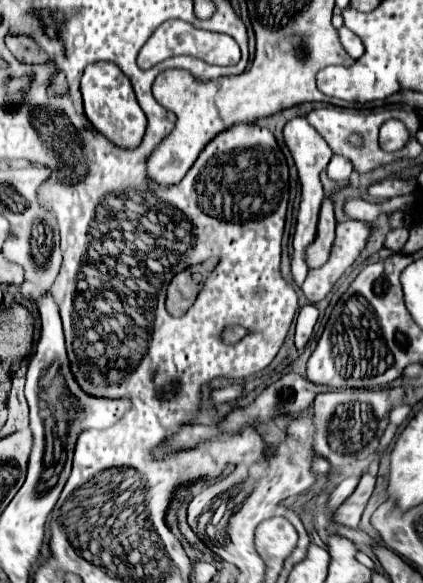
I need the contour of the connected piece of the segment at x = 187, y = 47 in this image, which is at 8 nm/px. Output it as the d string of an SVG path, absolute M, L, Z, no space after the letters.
M168 20L152 33L152 37L140 49L138 67L150 69L150 67L158 65L160 61L174 57L174 55L190 55L196 59L202 59L210 65L236 65L240 61L240 47L229 35L197 29L181 20Z

